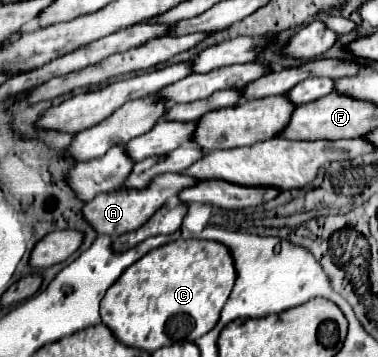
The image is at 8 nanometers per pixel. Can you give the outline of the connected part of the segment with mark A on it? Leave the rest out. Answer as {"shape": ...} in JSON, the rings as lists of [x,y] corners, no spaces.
{"shape":[[[171,172],[161,174],[161,176],[153,178],[153,182],[147,188],[141,188],[141,190],[113,190],[113,192],[103,192],[103,194],[95,196],[91,202],[85,204],[83,214],[99,234],[109,234],[109,236],[115,238],[115,236],[121,236],[125,232],[137,230],[169,198],[177,196],[183,188],[189,188],[189,186],[195,186],[195,184],[197,184],[197,180],[193,180],[193,176],[187,176],[187,174],[171,174]]]}

